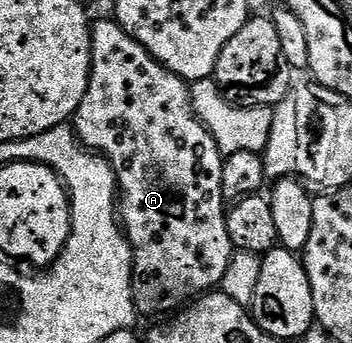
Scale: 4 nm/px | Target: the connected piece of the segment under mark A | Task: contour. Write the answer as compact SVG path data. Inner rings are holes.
M114 20L108 22L96 21L91 28L91 75L89 76L89 88L85 88L85 96L77 108L73 119L75 135L79 141L87 147L106 158L107 163L113 168L115 178L119 182L119 197L117 199L117 213L121 219L124 234L127 235L131 251L133 252L133 300L135 309L140 315L147 318L155 318L158 314L174 315L184 309L192 300L199 298L208 292L214 291L222 283L225 276L225 268L229 268L233 247L229 240L229 228L227 227L227 211L223 196L223 163L225 155L219 150L217 140L211 131L203 125L203 121L195 115L195 109L191 103L191 86L181 76L169 72L129 32L119 27Z

